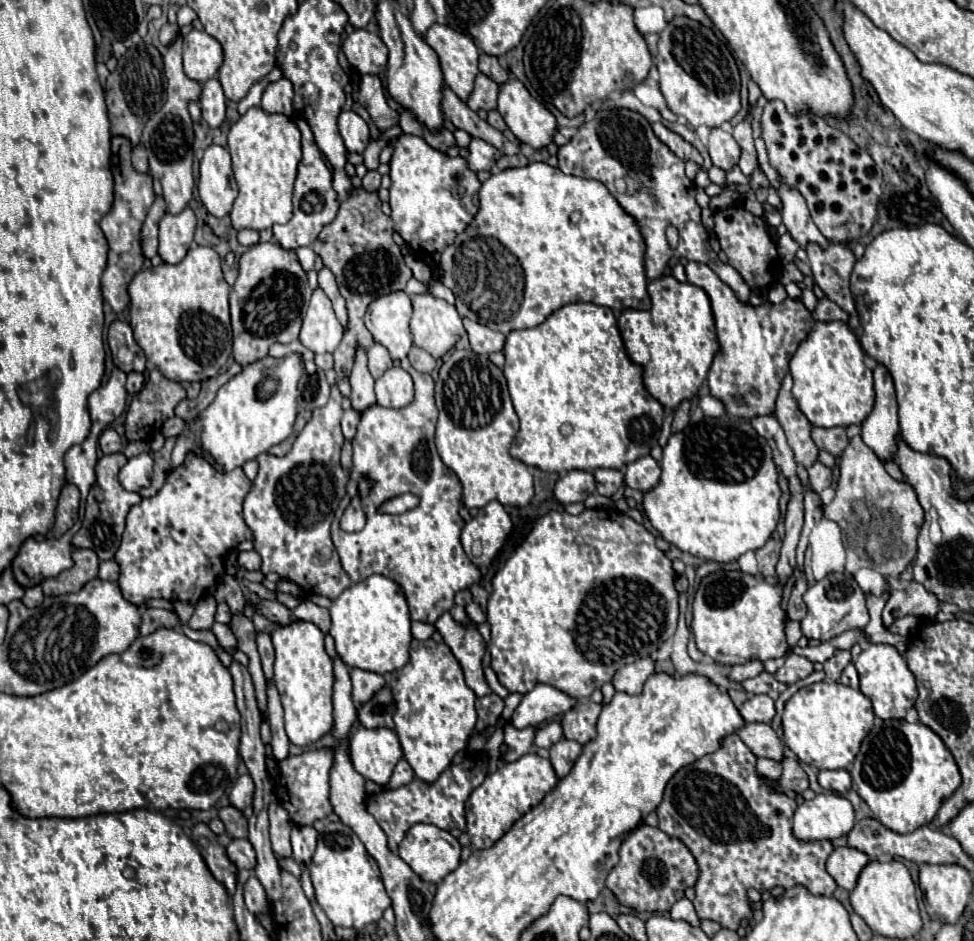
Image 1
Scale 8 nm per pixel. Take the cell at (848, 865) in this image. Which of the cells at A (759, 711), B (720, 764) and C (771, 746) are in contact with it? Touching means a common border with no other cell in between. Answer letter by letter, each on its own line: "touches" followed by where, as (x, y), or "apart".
A: apart
B: touches (827, 870)
C: apart

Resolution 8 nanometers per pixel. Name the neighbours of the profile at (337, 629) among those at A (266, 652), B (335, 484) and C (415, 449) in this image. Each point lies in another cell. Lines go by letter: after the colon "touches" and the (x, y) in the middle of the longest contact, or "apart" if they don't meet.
A: apart
B: touches (343, 591)
C: touches (396, 583)

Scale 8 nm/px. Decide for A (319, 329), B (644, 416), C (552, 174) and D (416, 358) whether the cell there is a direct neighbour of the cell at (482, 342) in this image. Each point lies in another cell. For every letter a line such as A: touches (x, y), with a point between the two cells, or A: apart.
A: apart
B: touches (504, 343)
C: touches (485, 325)
D: apart

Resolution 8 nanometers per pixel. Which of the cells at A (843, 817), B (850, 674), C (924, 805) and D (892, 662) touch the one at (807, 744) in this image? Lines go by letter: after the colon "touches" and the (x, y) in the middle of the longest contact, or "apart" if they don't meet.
A: apart
B: touches (848, 686)
C: touches (861, 743)
D: touches (869, 700)

